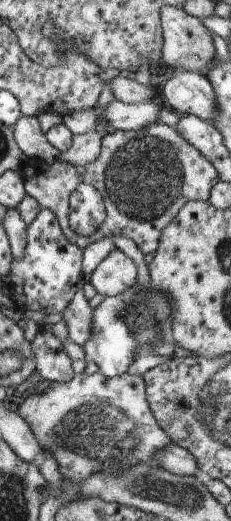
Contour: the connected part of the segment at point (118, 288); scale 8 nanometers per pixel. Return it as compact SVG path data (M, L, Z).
M120 250L109 252L93 270L89 283L97 294L110 297L117 296L136 284L137 267L133 261Z

